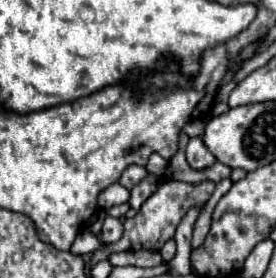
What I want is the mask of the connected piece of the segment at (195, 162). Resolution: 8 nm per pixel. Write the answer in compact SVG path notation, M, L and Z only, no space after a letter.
M191 137L189 139L189 143L187 143L187 163L193 169L205 169L205 167L211 167L215 163L215 157L205 147L201 137Z

